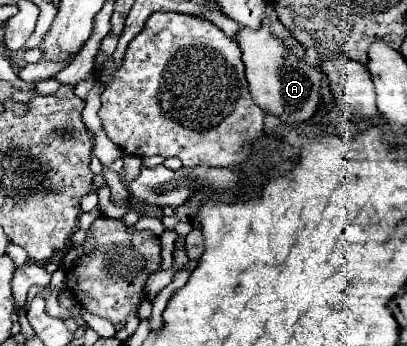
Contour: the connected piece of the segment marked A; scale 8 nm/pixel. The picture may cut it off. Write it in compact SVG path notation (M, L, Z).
M269 20L263 22L261 30L241 30L239 32L239 46L243 50L243 62L249 82L251 98L267 112L281 118L285 124L301 124L309 120L319 104L319 80L321 74L307 66L305 60L293 56L271 32Z

